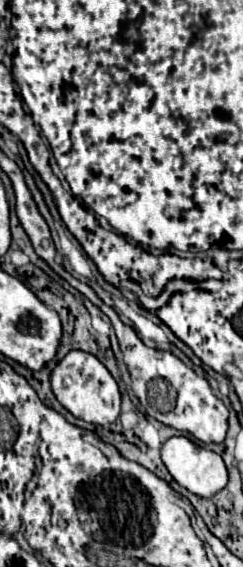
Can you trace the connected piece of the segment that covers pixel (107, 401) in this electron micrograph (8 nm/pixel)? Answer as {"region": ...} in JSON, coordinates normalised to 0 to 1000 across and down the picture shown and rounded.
{"region":[[[288,619],[214,654],[206,665],[214,675],[214,690],[230,697],[230,704],[321,739],[354,743],[354,746],[387,746],[387,750],[420,750],[444,753],[453,746],[469,746],[494,732],[494,686],[486,675],[469,672],[469,665],[453,661],[453,654],[370,623],[346,619]]]}

